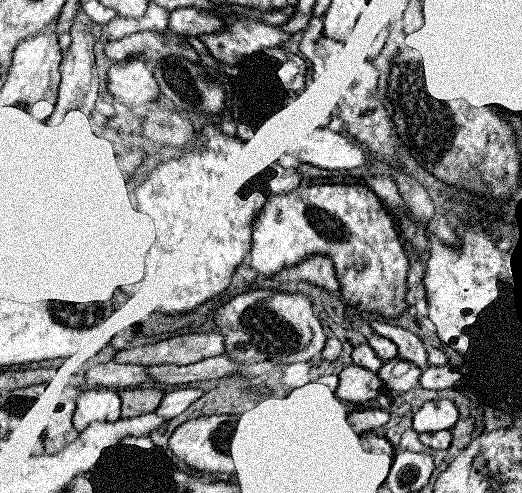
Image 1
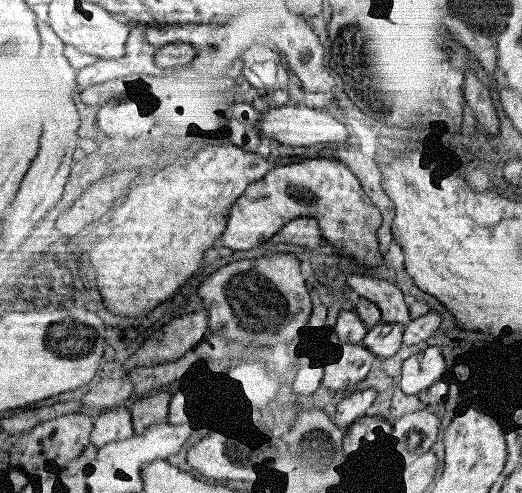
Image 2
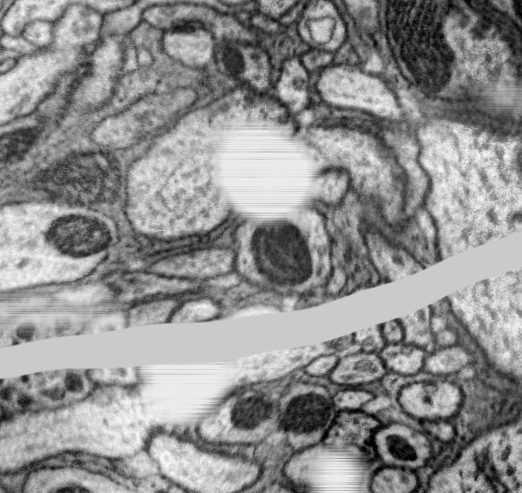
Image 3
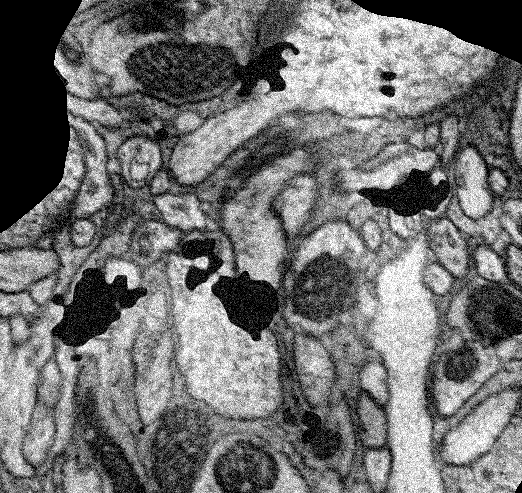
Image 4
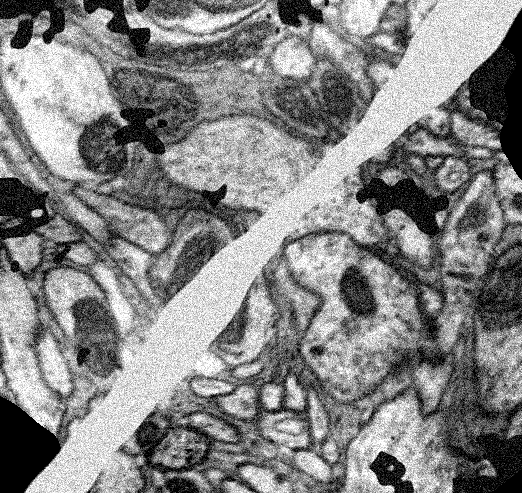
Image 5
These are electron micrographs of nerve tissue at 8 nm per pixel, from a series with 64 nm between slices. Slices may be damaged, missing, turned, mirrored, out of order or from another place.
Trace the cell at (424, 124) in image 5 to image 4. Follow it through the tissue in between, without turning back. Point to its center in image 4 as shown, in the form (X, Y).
(84, 231)

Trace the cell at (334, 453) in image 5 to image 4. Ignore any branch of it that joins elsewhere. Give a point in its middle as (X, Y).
(432, 134)

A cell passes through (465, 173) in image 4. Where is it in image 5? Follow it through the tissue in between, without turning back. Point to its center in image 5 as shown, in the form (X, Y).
(268, 484)

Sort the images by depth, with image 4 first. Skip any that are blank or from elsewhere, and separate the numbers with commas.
4, 3, 2, 1, 5

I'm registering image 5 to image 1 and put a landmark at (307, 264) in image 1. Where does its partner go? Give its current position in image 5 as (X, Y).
(312, 291)

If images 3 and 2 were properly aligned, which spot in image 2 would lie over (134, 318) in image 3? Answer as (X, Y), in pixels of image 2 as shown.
(141, 414)

